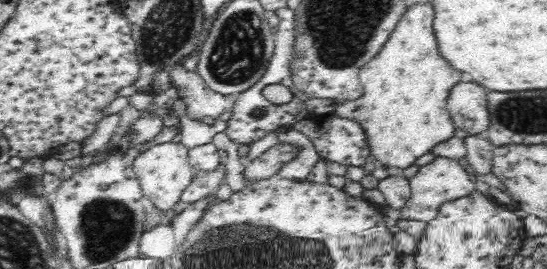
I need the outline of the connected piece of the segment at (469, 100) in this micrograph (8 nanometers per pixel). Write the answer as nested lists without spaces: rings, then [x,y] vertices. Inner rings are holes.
[[[459,82],[453,86],[446,107],[456,128],[471,135],[483,135],[489,126],[487,90],[473,82]]]

